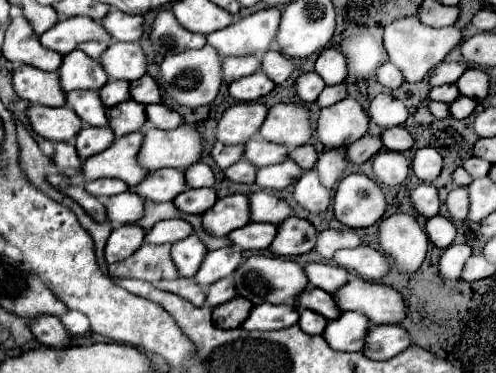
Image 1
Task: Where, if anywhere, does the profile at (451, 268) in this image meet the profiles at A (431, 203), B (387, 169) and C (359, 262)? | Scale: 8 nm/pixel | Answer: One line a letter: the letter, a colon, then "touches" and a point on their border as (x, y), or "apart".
A: apart
B: apart
C: apart

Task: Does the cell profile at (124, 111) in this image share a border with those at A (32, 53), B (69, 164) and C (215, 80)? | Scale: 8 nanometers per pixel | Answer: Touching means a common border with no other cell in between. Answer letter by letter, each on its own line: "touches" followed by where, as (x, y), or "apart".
A: apart
B: apart
C: apart

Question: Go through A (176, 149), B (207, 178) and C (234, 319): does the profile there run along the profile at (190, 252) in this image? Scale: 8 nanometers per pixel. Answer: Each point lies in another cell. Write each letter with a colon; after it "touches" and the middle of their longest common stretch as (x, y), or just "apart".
A: apart
B: apart
C: apart

